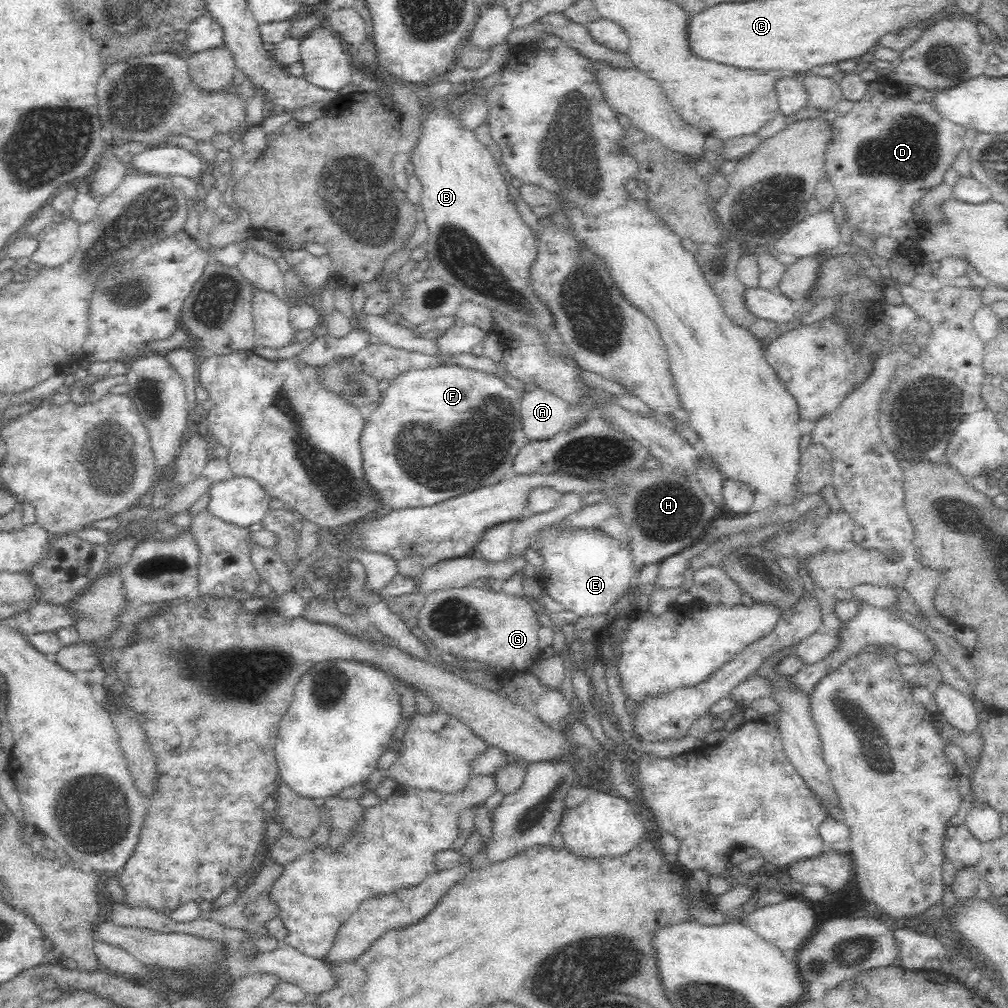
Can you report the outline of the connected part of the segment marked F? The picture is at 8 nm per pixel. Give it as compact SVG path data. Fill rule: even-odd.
M441 364L436 368L411 370L399 374L397 378L390 380L382 404L372 411L368 420L365 420L361 447L364 457L364 470L368 474L367 479L374 484L376 490L382 492L382 496L388 500L390 508L394 506L396 510L400 510L400 508L432 506L442 502L442 500L448 500L452 496L460 496L477 488L488 486L488 484L494 484L498 480L502 480L504 476L512 476L512 474L515 474L510 469L512 460L514 460L518 448L522 448L522 444L527 441L520 424L521 398L522 394L508 386L504 380L460 365Z

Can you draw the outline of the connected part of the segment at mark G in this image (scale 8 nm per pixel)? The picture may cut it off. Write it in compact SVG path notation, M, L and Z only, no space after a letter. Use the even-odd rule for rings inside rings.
M491 586L449 587L425 592L425 600L419 611L417 626L424 636L436 645L440 653L453 654L467 660L514 667L526 667L537 661L538 651L538 605L524 596L512 596Z

